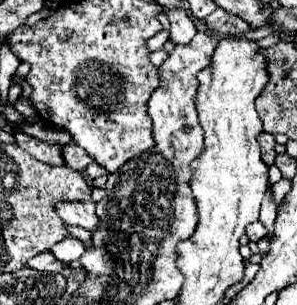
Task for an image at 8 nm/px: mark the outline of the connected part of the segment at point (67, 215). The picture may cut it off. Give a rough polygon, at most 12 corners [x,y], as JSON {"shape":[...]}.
{"shape":[[58,201],[56,213],[68,225],[92,231],[94,203]]}

